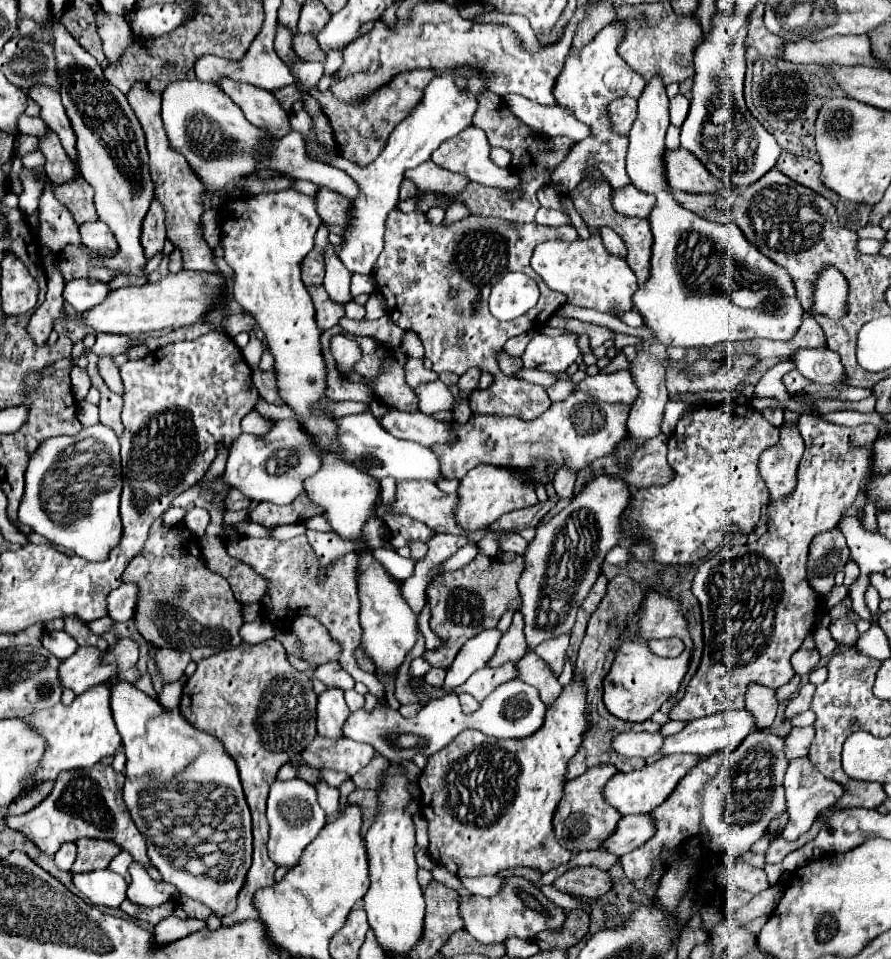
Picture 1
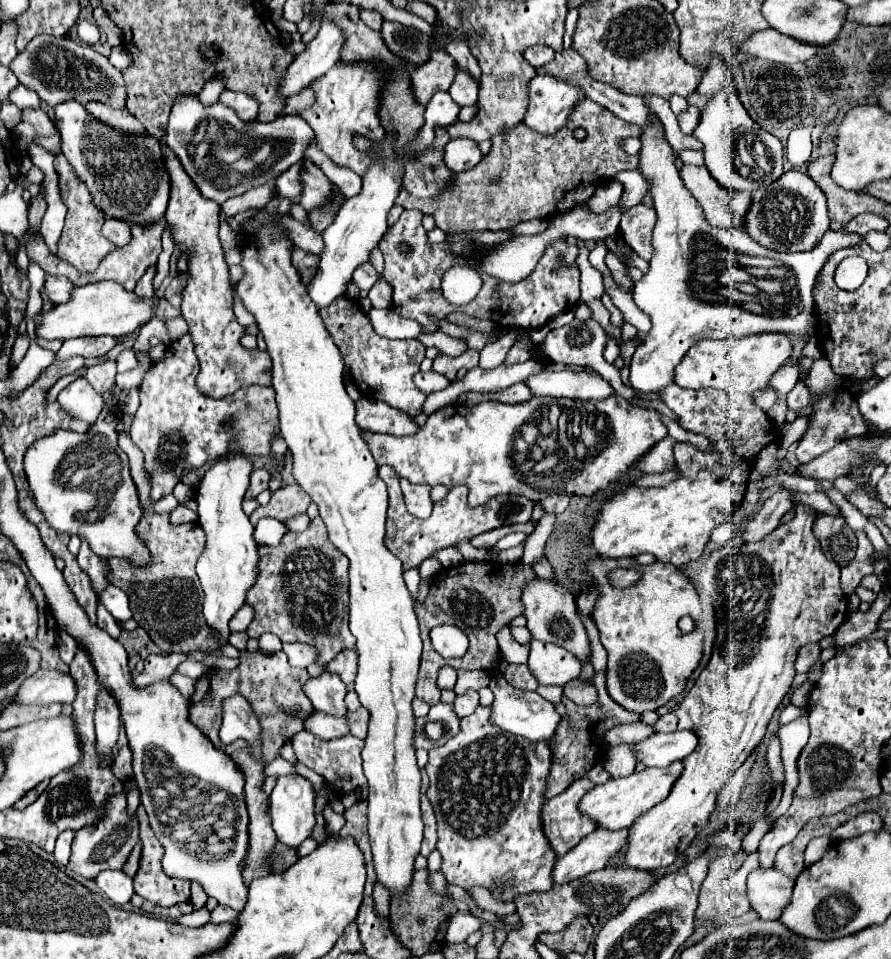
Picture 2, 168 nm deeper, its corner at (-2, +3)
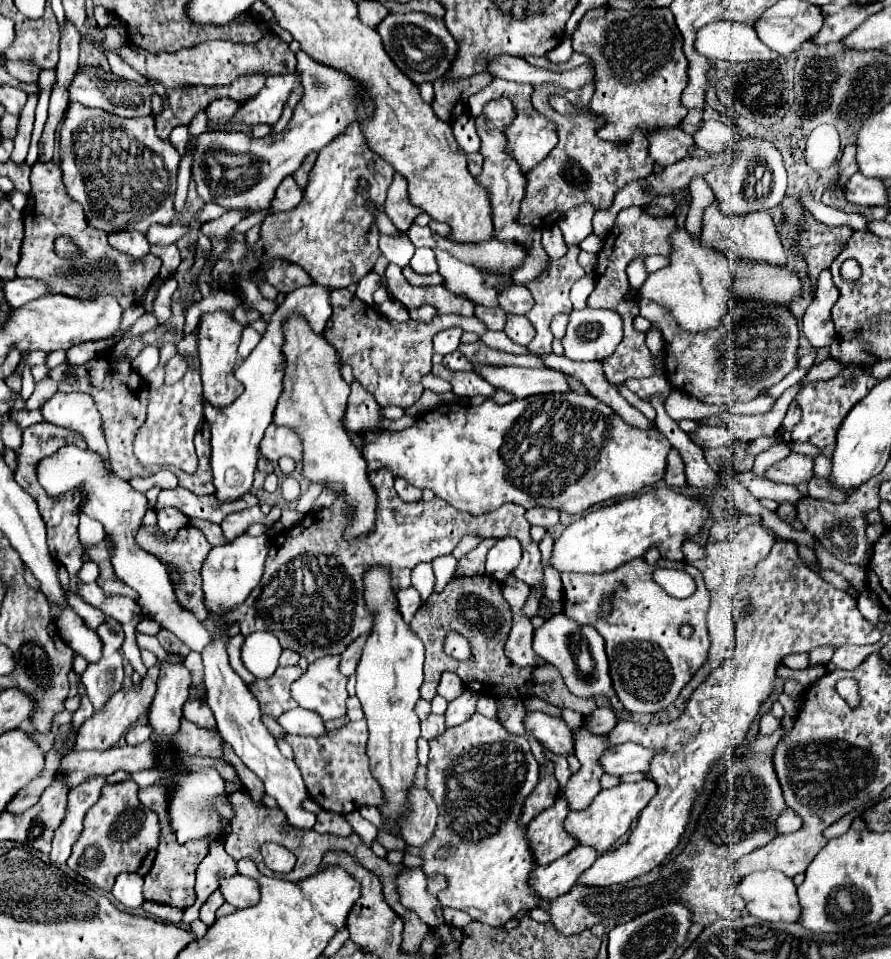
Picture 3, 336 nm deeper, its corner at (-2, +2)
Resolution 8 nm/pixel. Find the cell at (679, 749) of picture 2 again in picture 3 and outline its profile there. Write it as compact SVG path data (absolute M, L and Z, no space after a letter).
M622 743L616 747L608 747L598 763L602 765L604 773L608 775L628 775L628 773L648 773L650 771L650 761L652 761L654 751L646 749L638 743Z

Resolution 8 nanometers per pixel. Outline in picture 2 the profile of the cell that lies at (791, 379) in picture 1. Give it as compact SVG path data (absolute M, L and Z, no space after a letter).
M798 380L798 384L796 384L796 386L788 392L788 396L786 396L788 408L790 408L790 410L794 410L794 412L798 412L800 408L804 408L804 406L806 406L808 396L810 396L808 388L804 386L804 382L800 382L800 380Z

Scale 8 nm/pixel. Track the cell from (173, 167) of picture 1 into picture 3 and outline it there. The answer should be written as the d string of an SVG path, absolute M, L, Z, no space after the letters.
M224 311L206 313L200 317L200 325L198 325L198 351L200 351L200 363L202 363L200 375L204 385L204 397L214 407L226 407L236 397L242 395L244 387L234 377L234 365L238 357L238 343L240 343L242 329L244 327L236 323L230 313L224 313Z

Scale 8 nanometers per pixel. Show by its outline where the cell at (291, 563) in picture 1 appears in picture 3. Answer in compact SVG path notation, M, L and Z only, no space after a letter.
M388 469L370 473L368 481L378 497L374 531L350 541L344 537L348 503L340 495L340 499L326 511L312 511L296 527L276 533L270 539L270 551L260 583L242 605L226 615L228 625L238 623L244 637L252 631L268 631L278 637L284 649L300 653L308 663L326 655L340 655L356 637L368 633L374 623L374 615L364 603L364 573L368 569L388 567L392 589L398 593L400 589L410 587L410 571L418 563L452 553L464 533L496 539L512 535L520 539L524 557L512 575L530 587L544 587L540 549L530 537L530 525L524 521L526 509L522 505L504 503L492 513L474 517L454 509L440 497L418 503L402 501L394 491L394 475Z

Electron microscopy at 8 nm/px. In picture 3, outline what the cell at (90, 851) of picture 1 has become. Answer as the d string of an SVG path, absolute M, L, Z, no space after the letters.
M134 781L104 785L100 799L84 817L84 831L72 849L68 867L96 887L110 891L114 879L124 871L138 871L148 851L156 851L158 843L158 815L140 803L138 785Z

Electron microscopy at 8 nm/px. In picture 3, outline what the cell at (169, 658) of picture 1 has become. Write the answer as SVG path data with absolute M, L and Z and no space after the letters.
M152 667L148 669L148 677L142 679L142 685L140 687L134 687L132 691L124 691L120 689L106 705L104 709L100 711L94 711L94 715L84 721L84 725L80 727L80 733L76 737L76 745L74 749L76 751L82 751L82 749L96 749L96 751L104 751L104 749L110 749L118 743L118 739L128 731L130 725L136 723L138 715L142 715L150 701L154 699L154 693L156 693L156 677L158 677L158 667Z

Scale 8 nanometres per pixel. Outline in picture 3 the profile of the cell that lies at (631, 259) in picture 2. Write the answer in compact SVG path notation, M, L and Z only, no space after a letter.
M652 255L645 259L646 270L649 274L668 266L669 263L669 257L663 255Z

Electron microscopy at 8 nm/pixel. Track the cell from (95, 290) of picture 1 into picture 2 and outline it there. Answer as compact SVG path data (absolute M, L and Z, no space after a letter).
M46 276L46 292L54 304L64 304L72 296L72 282L66 276Z

